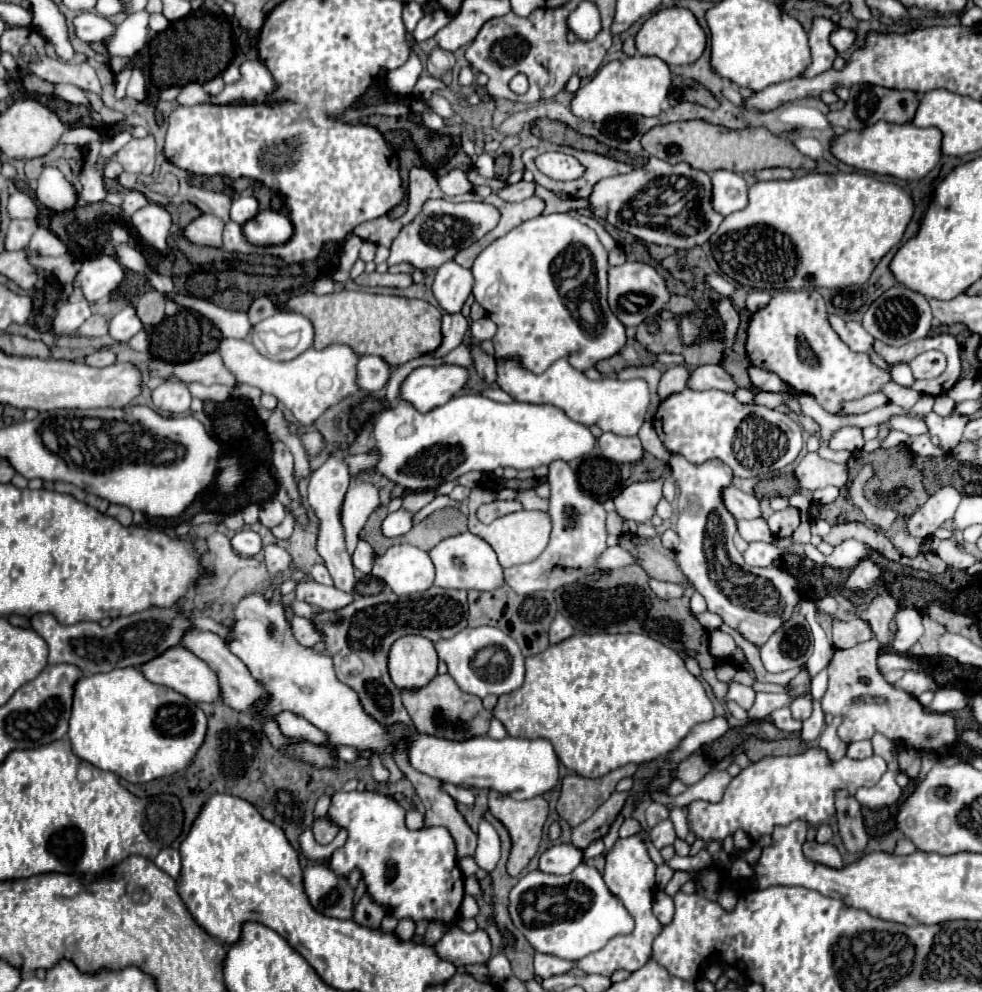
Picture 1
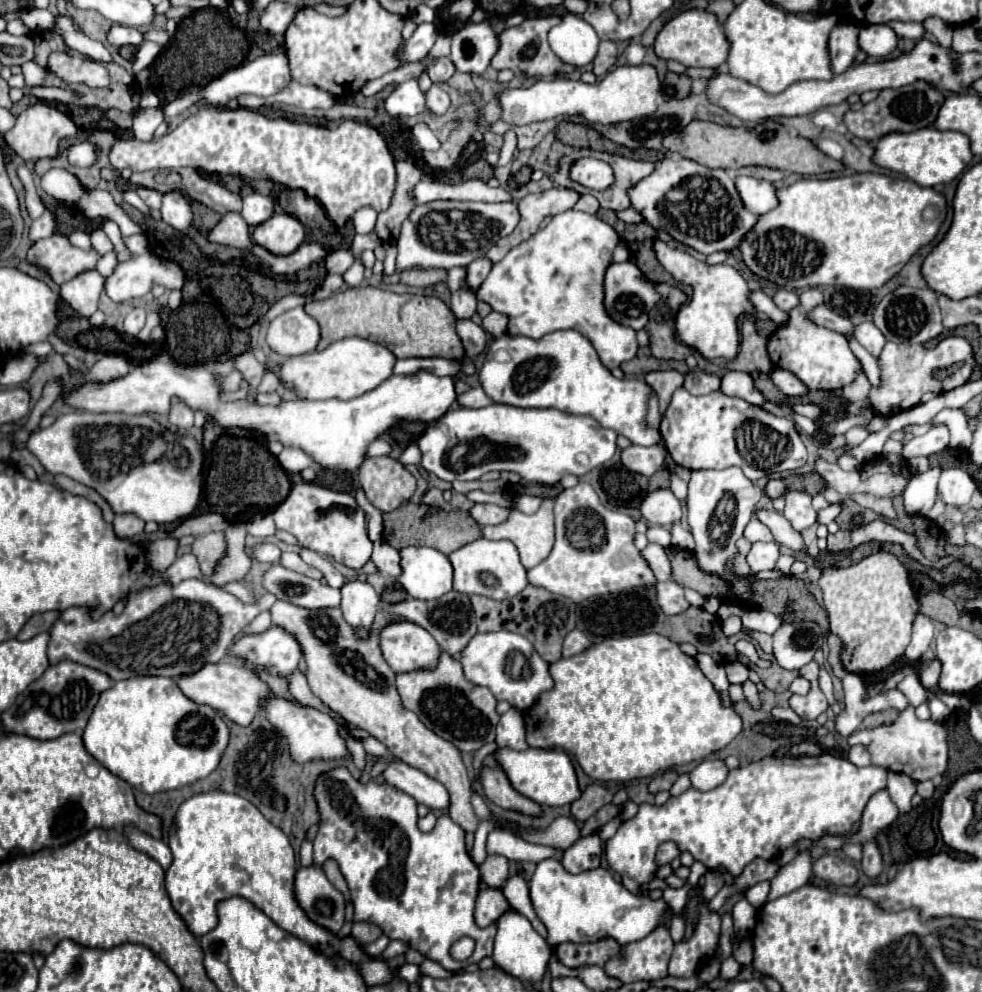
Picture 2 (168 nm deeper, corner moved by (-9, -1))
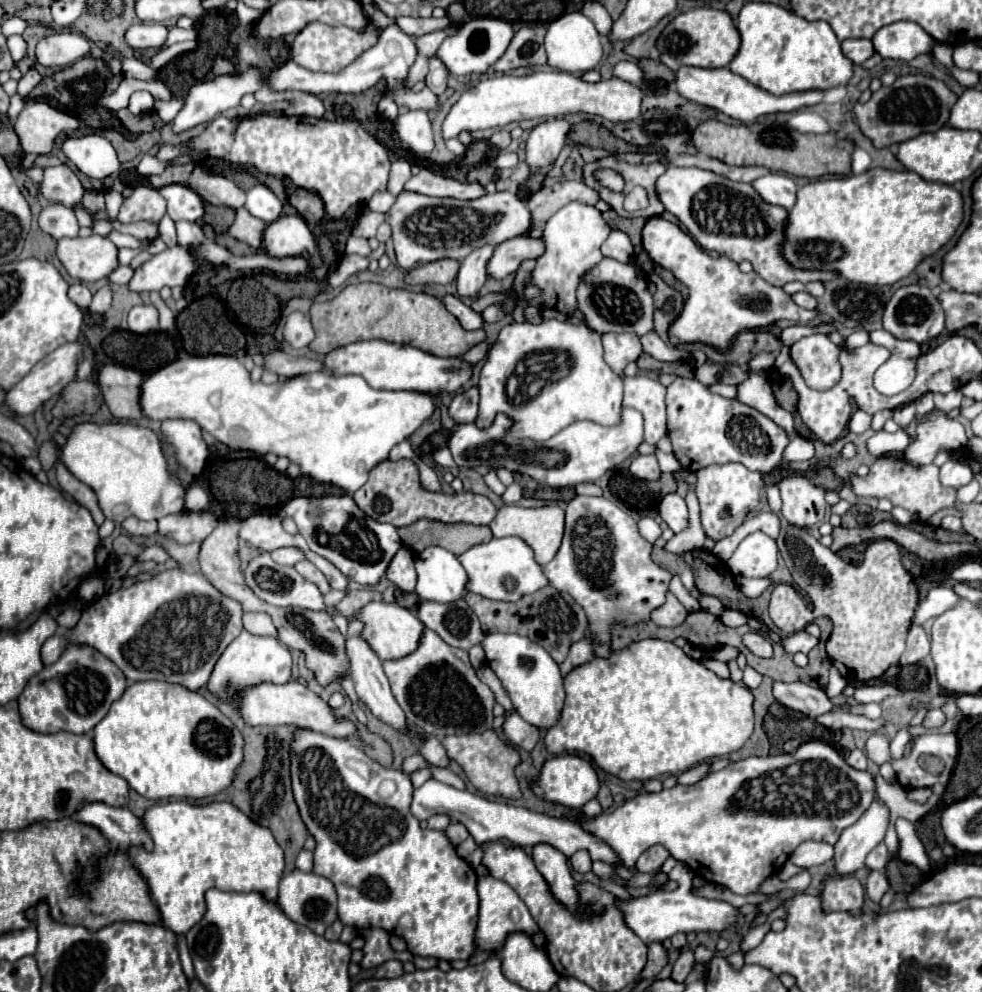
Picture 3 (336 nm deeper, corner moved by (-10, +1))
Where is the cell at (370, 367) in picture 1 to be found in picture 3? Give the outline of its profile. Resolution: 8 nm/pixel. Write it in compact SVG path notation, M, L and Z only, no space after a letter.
M479 343L479 345L475 345L471 351L467 351L465 355L463 355L463 359L467 359L469 363L479 363L485 355L487 355L487 351L489 351L489 343Z

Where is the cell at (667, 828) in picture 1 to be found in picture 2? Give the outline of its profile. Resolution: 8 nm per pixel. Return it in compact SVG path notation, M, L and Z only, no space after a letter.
M664 841L660 847L658 847L658 853L656 853L656 861L658 865L666 865L670 863L674 857L680 855L680 849L674 841Z

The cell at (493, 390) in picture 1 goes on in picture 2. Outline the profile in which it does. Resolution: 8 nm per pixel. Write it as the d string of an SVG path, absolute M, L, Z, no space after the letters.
M476 387L476 389L470 389L468 393L458 395L458 403L464 407L486 407L492 403L492 399L484 393L482 387Z

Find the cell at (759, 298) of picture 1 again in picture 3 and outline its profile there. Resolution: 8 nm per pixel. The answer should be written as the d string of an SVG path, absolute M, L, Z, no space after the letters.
M807 291L795 293L793 299L795 299L795 303L797 303L799 307L803 307L803 309L817 309L817 299L815 299L813 295L809 295Z

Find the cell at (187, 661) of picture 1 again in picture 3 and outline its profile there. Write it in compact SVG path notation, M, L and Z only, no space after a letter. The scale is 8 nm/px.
M289 681L283 685L273 683L261 683L259 687L251 687L247 691L241 691L241 701L235 703L243 711L243 719L249 725L297 725L311 731L325 733L329 737L341 737L341 739L355 739L357 727L353 721L345 717L337 717L335 711L325 703L317 693L301 685L299 681Z

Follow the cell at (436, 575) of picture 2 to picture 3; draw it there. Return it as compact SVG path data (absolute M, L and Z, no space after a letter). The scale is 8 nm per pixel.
M427 547L415 555L419 575L415 593L421 601L451 603L467 595L467 573L459 557L443 547Z

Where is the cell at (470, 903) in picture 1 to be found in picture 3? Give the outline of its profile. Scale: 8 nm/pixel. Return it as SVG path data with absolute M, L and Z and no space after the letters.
M481 875L477 879L477 893L479 893L479 921L477 921L477 929L475 929L475 947L477 949L497 953L505 945L507 937L517 931L529 935L535 947L539 947L539 949L545 947L543 931L537 927L537 923L531 919L525 903L507 883L499 881L491 875Z

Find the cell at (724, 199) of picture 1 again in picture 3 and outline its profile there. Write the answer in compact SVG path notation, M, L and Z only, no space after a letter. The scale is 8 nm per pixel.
M767 173L759 177L753 187L763 195L763 201L771 205L781 205L785 209L791 209L797 201L797 185L789 175L783 173Z

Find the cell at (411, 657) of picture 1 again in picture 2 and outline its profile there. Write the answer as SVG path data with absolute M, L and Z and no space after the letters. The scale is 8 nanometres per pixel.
M400 621L382 629L380 647L394 673L434 669L442 651L426 629L408 621Z

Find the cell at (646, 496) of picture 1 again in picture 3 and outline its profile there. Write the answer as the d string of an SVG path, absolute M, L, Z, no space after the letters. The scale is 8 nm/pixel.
M669 493L663 497L663 501L659 503L659 515L673 529L673 533L681 533L689 525L689 511L685 499L677 493Z

